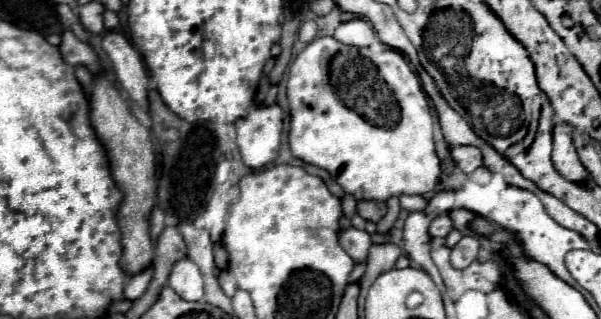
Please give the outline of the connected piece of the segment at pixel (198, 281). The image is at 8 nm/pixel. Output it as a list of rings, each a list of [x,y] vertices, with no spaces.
[[[184,258],[174,264],[168,284],[176,290],[176,294],[188,302],[196,302],[204,296],[204,286],[202,286],[202,276],[196,264],[192,260]]]

